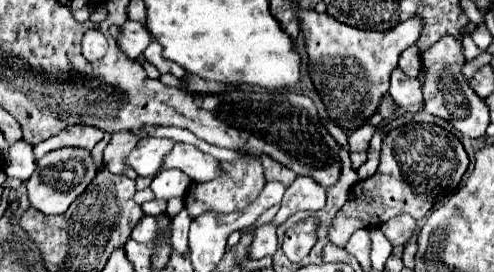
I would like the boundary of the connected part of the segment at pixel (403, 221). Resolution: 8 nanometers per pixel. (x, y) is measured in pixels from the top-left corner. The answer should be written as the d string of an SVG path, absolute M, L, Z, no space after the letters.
M401 214L401 216L395 216L391 220L387 220L385 224L379 226L381 232L385 234L385 238L393 244L393 246L403 246L409 242L409 238L413 236L413 230L415 230L415 220L407 214Z

